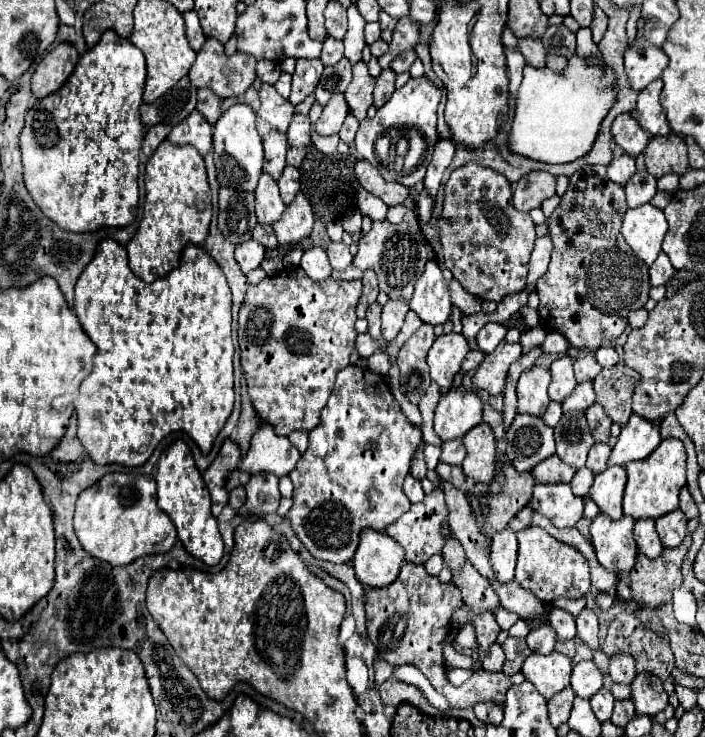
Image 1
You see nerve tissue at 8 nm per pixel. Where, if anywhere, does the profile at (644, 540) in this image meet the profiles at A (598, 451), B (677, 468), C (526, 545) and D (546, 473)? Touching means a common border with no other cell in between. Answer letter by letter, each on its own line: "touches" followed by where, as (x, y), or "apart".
A: apart
B: touches (645, 518)
C: apart
D: apart

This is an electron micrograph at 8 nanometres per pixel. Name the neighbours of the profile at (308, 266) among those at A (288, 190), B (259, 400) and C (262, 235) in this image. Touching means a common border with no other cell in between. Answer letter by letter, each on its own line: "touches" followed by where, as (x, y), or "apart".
A: apart
B: touches (311, 278)
C: apart

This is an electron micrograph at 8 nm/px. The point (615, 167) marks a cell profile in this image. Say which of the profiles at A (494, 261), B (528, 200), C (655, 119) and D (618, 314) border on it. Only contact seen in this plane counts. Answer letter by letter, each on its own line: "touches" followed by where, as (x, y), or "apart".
A: apart
B: apart
C: apart
D: touches (611, 179)

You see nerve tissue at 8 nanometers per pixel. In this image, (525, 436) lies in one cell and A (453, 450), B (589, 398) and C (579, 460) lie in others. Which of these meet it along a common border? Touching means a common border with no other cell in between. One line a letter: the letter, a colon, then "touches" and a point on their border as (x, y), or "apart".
A: apart
B: apart
C: touches (554, 441)

